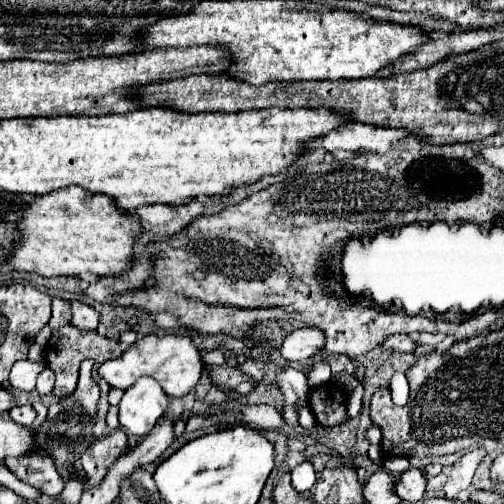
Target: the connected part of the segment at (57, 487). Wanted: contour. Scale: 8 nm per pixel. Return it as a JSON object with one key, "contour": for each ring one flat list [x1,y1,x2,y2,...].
{"contour":[[26,455,18,459,6,459,4,463,18,479,52,499,56,499,64,489,64,479,58,475,54,461,44,455]]}

